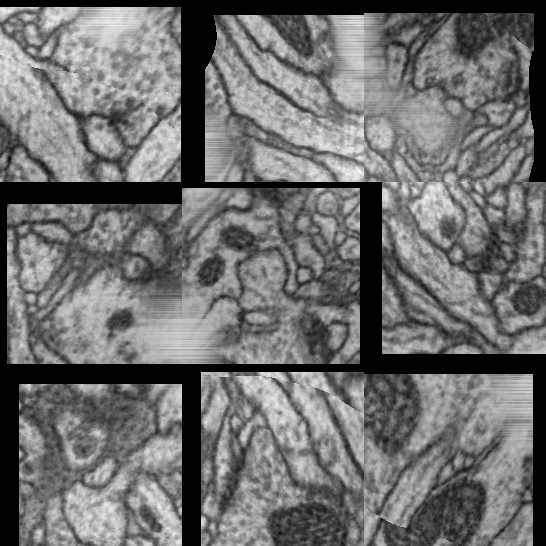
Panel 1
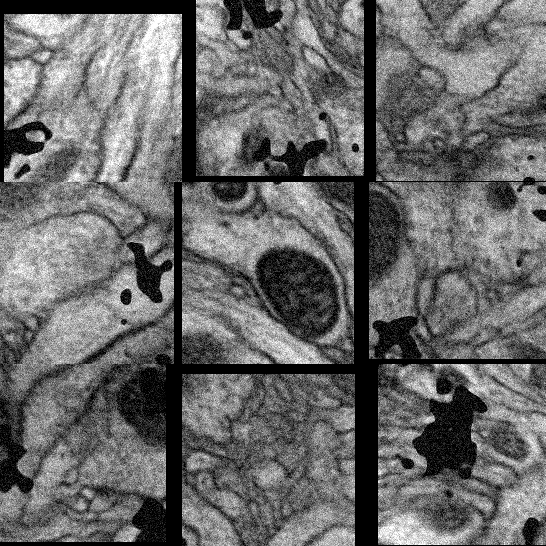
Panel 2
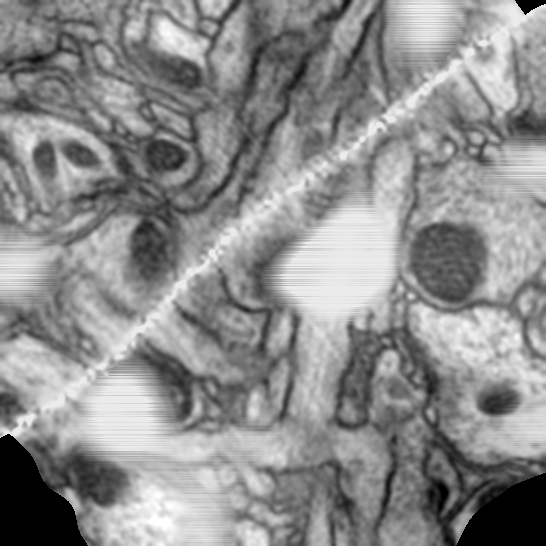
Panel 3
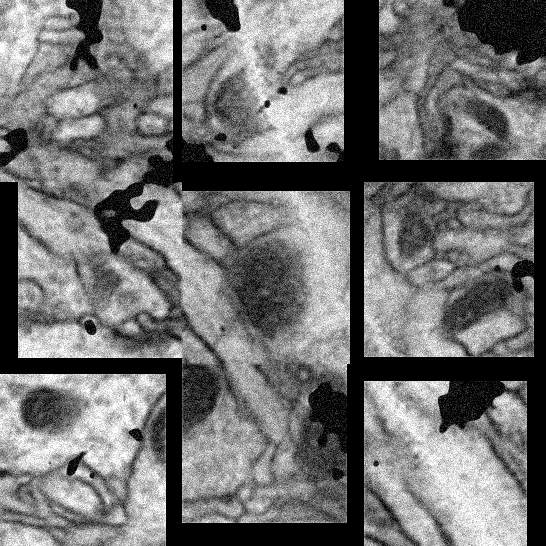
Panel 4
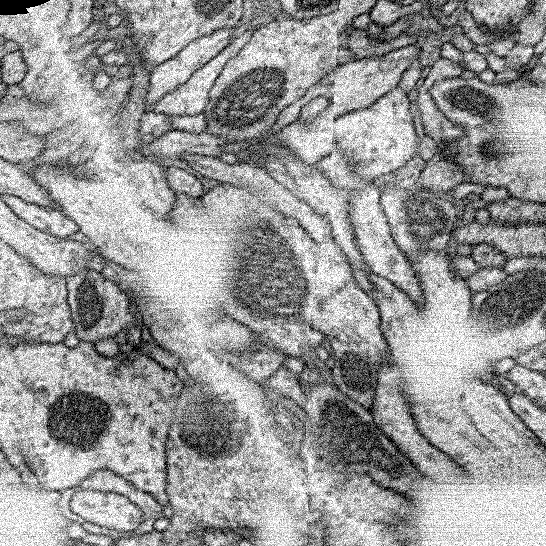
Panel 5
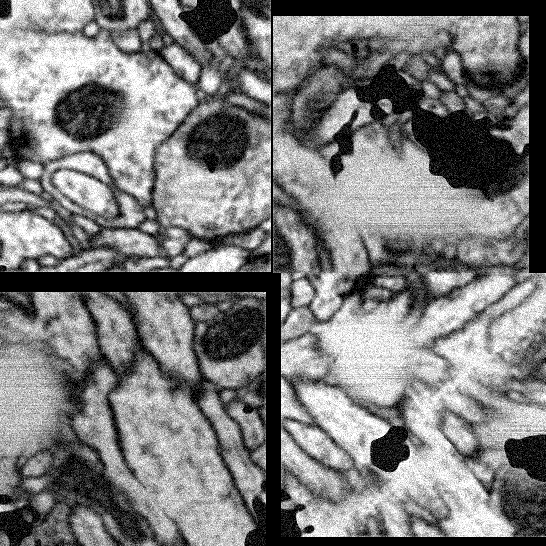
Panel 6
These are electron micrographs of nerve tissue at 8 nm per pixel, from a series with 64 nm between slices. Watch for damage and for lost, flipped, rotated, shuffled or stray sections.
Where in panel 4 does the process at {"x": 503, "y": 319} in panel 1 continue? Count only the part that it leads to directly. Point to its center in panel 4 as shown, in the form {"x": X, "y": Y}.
{"x": 408, "y": 236}

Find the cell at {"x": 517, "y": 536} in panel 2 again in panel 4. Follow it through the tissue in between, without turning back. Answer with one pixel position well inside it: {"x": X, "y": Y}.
{"x": 388, "y": 291}

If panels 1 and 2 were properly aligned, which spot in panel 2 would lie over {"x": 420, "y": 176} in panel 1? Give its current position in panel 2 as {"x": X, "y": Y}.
{"x": 315, "y": 442}

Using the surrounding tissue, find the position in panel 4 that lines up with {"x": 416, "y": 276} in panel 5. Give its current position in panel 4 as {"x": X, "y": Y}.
{"x": 398, "y": 283}

